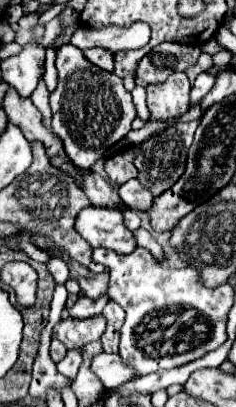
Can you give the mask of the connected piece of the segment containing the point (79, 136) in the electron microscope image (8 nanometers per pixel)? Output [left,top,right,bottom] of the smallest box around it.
[51,45,137,169]

